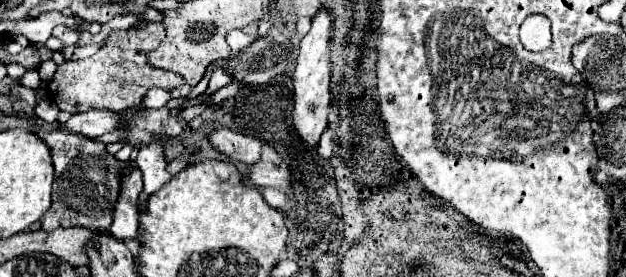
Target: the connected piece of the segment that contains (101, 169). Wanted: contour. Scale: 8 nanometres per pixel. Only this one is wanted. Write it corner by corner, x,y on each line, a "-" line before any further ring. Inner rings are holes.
33,123
39,129
39,137
51,149
51,159
55,167
53,181
53,203
43,215
41,225
45,231
63,227
85,227
85,229
103,229
111,225
111,213
115,207
115,197
119,195
119,175
127,163
117,161
105,151
105,143
97,143
89,137
79,137
75,133
63,133
55,125

